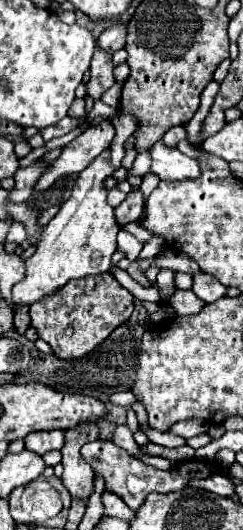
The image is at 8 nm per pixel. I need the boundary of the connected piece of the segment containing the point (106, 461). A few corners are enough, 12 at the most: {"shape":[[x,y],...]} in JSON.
{"shape":[[111,440],[81,456],[131,510],[151,492],[183,490],[223,472],[211,460],[159,470]]}

